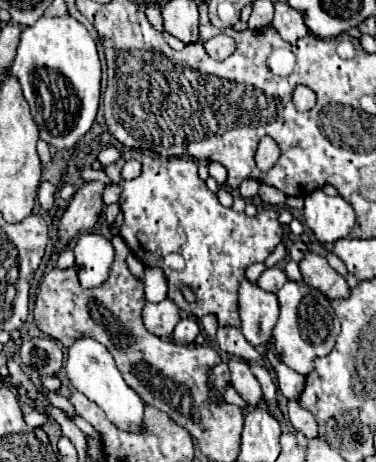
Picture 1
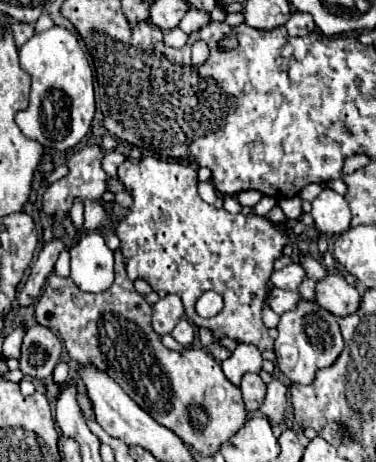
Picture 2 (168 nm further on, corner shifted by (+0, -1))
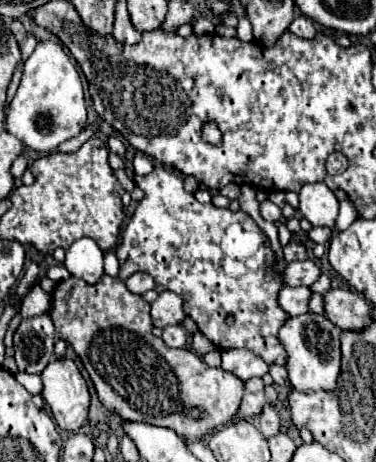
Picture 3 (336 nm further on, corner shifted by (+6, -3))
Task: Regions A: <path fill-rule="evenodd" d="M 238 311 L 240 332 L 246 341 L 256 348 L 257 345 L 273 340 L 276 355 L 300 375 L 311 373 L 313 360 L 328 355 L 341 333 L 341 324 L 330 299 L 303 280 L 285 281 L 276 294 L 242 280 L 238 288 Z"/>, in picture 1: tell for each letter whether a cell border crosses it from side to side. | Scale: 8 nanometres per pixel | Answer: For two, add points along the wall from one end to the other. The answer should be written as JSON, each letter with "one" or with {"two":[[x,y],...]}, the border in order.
{"A":{"two":[[276,294],[278,317],[271,335],[273,339]]}}

